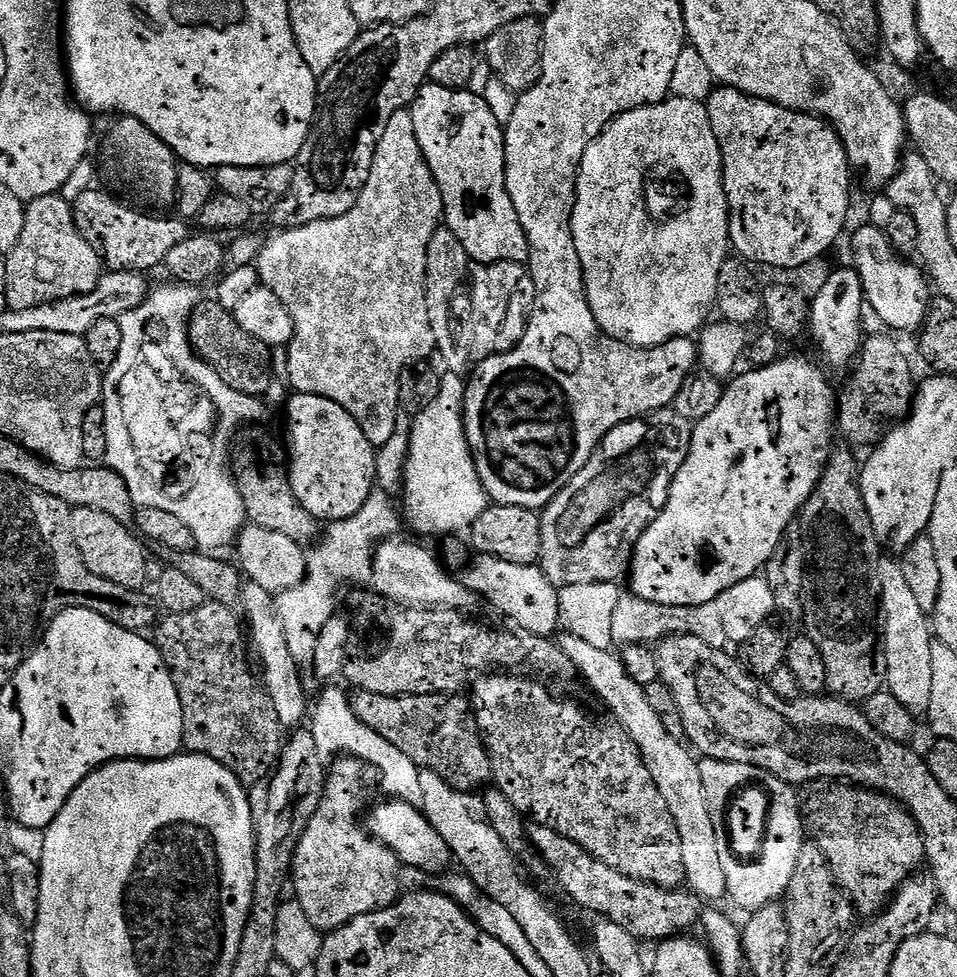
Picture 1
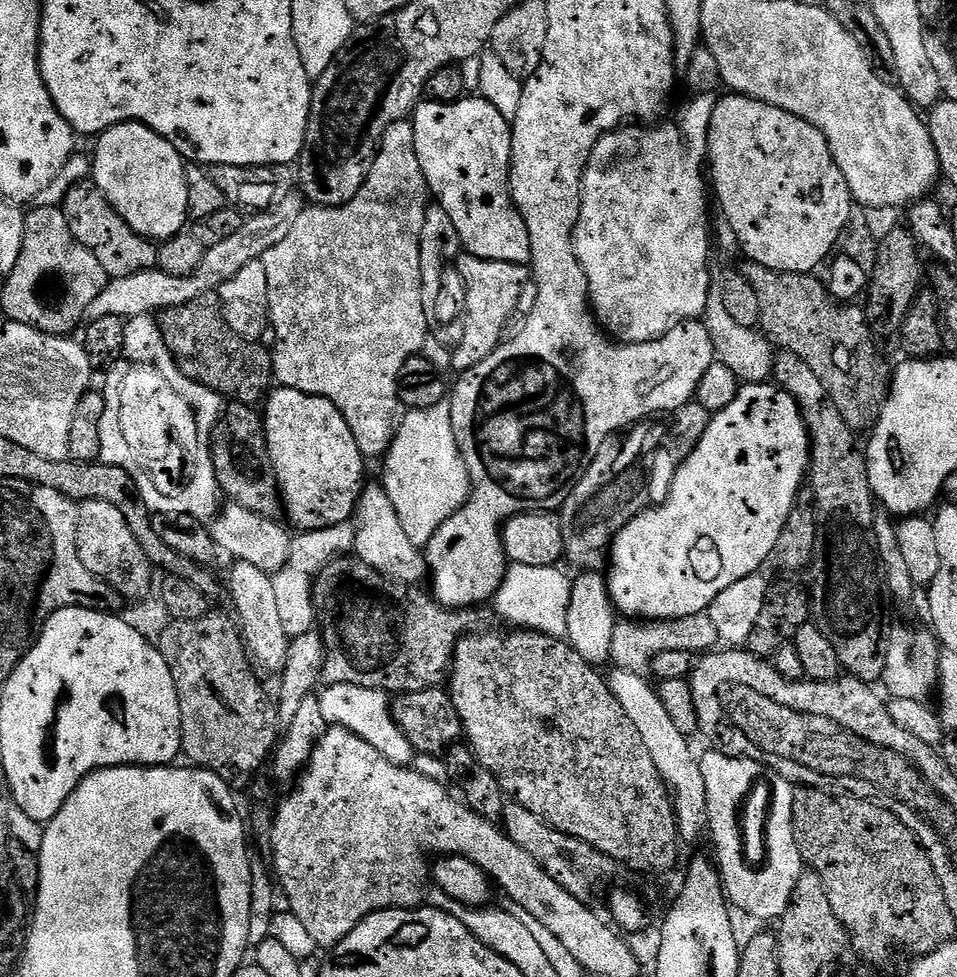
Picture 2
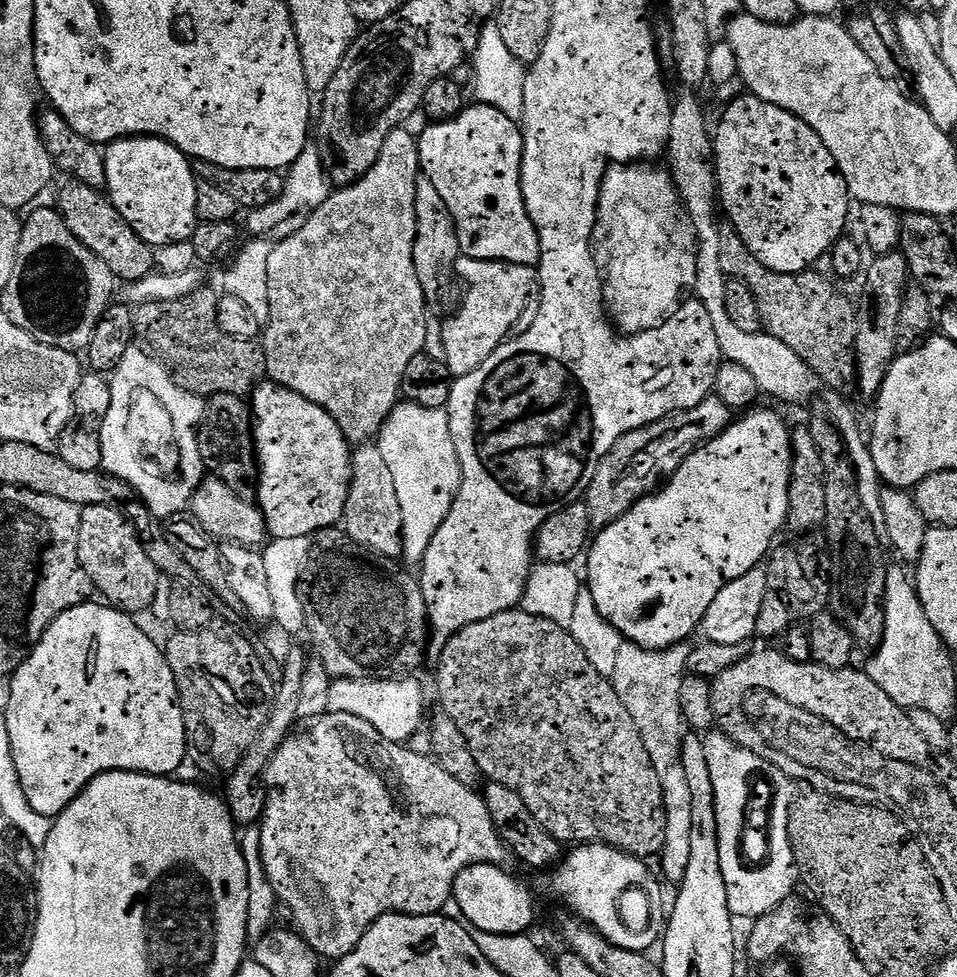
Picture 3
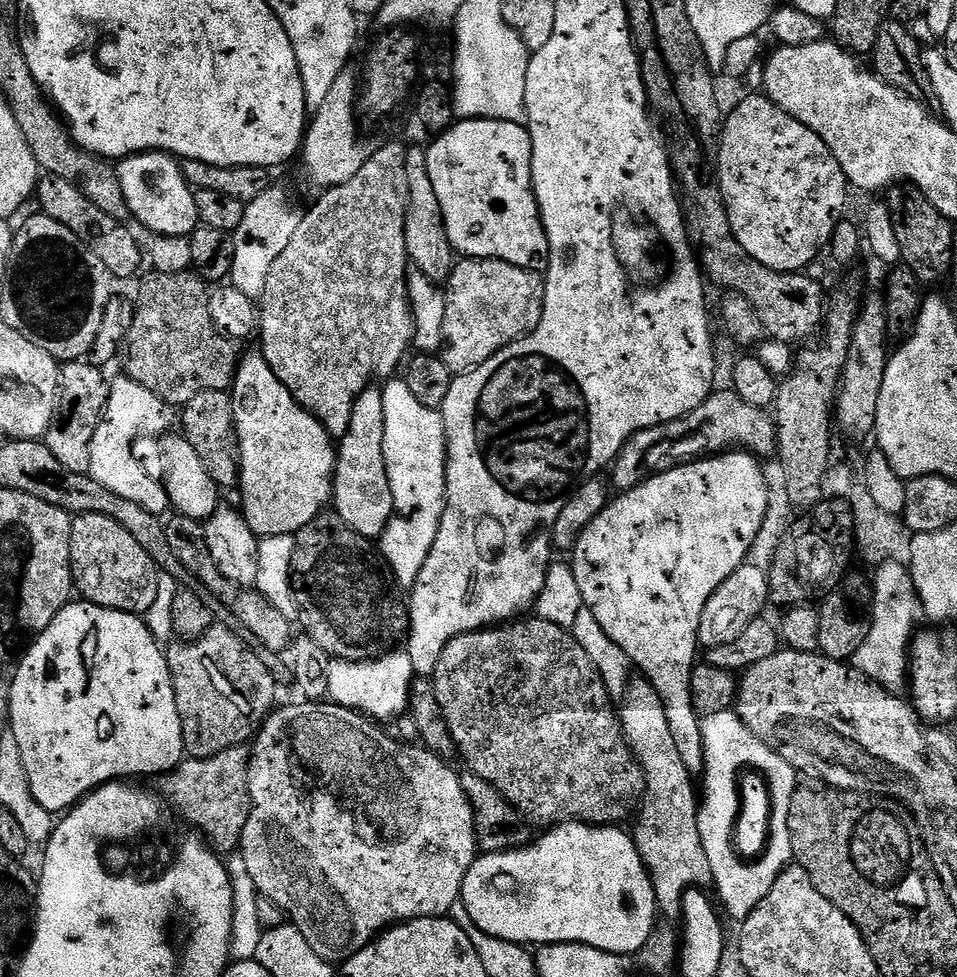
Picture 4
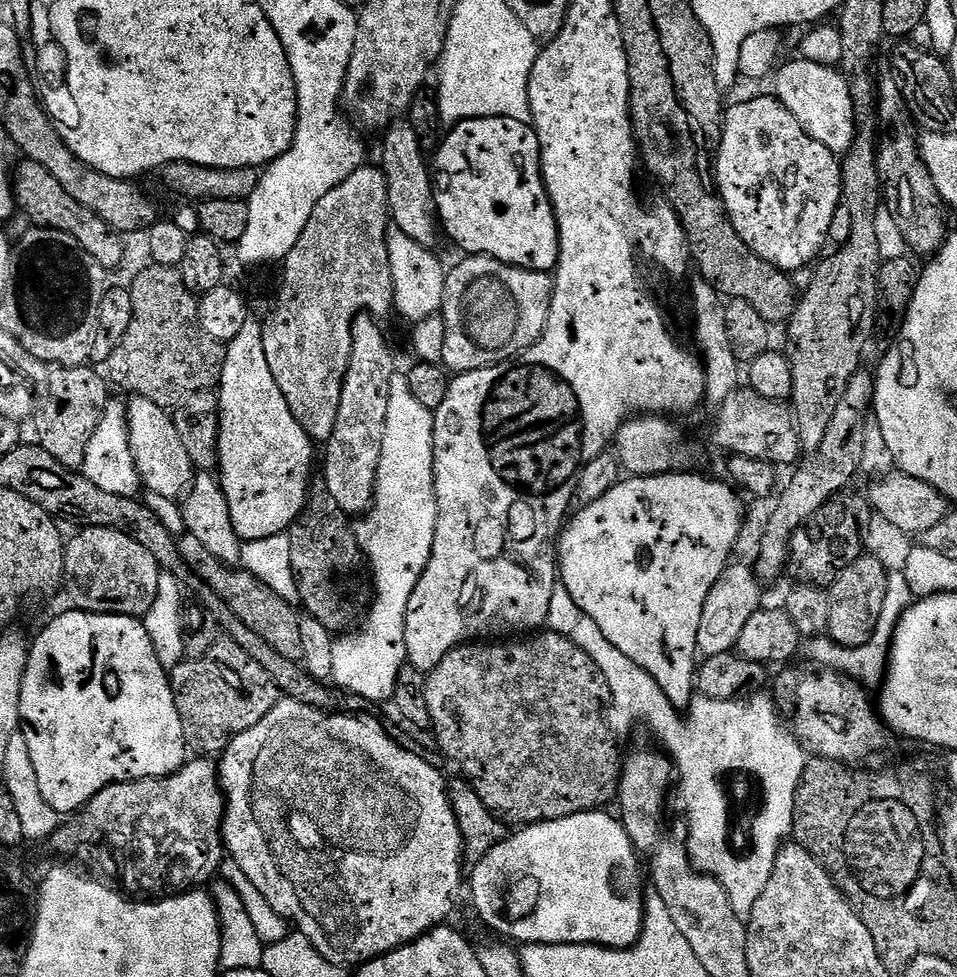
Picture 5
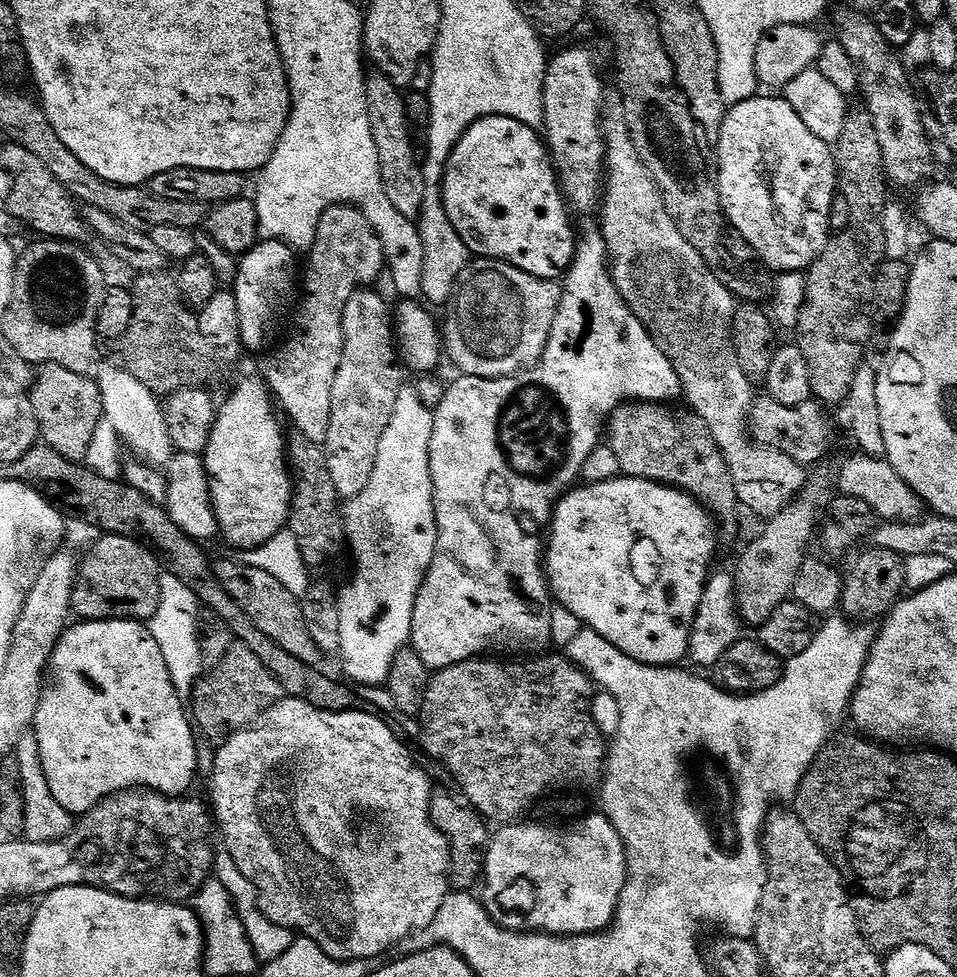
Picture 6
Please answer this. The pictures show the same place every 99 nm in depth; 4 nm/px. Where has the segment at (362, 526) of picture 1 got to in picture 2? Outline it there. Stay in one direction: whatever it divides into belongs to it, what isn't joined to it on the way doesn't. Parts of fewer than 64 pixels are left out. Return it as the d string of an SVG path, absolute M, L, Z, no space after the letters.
M349 522L330 526L313 532L300 532L293 539L290 558L282 570L272 576L274 594L278 601L278 611L282 617L282 630L289 638L313 631L317 623L316 608L312 604L312 585L326 565L337 558L344 558L355 549L356 524Z

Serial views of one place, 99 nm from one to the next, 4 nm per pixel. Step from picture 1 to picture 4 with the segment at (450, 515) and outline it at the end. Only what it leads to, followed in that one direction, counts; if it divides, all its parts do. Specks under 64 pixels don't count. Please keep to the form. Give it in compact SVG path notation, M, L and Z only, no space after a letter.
M392 378L382 388L382 414L386 418L386 434L384 435L384 457L386 458L386 474L390 478L390 490L394 498L395 510L386 526L383 536L379 537L378 548L386 561L387 567L396 578L401 589L410 590L416 585L418 574L422 574L422 566L426 566L426 558L434 546L434 538L438 538L438 526L444 513L446 498L446 466L448 465L448 443L444 433L444 418L437 409L422 406L414 394L410 394L410 386L402 378Z

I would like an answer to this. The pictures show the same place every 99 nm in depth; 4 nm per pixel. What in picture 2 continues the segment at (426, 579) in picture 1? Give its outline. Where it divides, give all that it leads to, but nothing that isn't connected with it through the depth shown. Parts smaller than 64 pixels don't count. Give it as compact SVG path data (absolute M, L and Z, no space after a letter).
M365 483L364 492L360 495L360 503L354 513L356 523L355 559L366 562L378 574L401 586L416 586L420 579L429 575L425 553L410 542L406 530L402 530L402 522L398 522L398 510L394 510L394 502L390 502L390 494L386 494L383 483Z

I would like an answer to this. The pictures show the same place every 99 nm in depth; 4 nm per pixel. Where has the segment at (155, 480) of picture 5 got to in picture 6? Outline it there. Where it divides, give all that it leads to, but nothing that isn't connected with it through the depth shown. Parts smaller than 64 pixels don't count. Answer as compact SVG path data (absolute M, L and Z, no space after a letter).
M123 366L104 368L94 379L101 394L103 419L119 436L119 443L133 452L135 459L157 470L163 469L174 455L168 427L164 421L161 401L151 392L149 385L132 376Z

